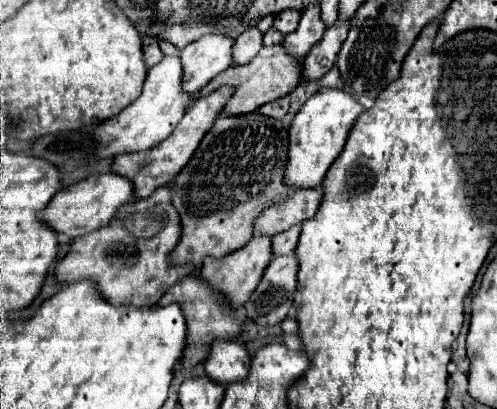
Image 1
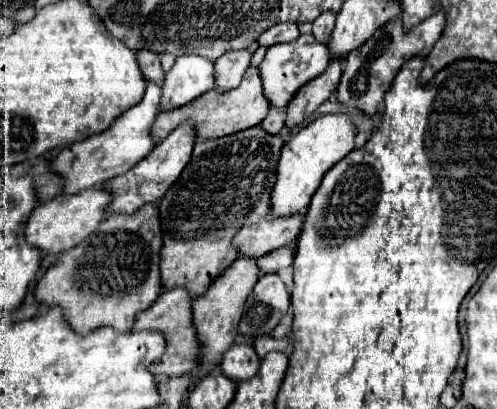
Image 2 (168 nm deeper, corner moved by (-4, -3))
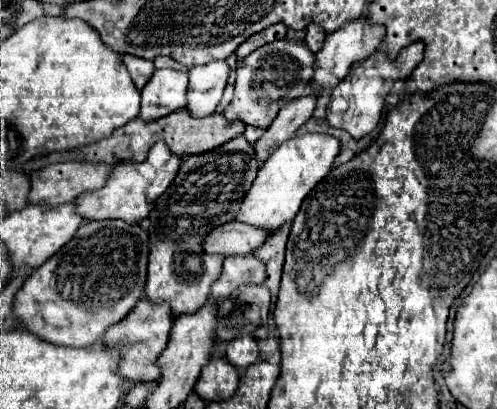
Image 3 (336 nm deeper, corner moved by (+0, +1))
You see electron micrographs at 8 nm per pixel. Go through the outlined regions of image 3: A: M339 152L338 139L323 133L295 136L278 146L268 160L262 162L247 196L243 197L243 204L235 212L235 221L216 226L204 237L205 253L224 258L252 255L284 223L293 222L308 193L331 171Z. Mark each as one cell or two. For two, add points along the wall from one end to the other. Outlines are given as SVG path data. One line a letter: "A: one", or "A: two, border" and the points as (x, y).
A: two, border (235, 221), (238, 220), (257, 228), (262, 228), (270, 234)

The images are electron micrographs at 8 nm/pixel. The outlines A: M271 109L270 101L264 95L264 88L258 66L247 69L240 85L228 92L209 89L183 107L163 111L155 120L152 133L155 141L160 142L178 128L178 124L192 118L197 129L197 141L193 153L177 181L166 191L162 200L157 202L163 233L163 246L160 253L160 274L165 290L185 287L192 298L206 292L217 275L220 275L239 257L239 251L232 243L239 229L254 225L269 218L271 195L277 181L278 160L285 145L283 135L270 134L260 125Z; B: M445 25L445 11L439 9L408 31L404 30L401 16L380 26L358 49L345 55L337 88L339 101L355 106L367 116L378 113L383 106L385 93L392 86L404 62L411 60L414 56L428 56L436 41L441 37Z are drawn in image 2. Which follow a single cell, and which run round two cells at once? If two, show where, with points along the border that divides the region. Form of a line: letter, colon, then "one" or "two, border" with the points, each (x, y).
A: two, border (259, 124), (228, 133), (224, 136), (198, 139)
B: one

